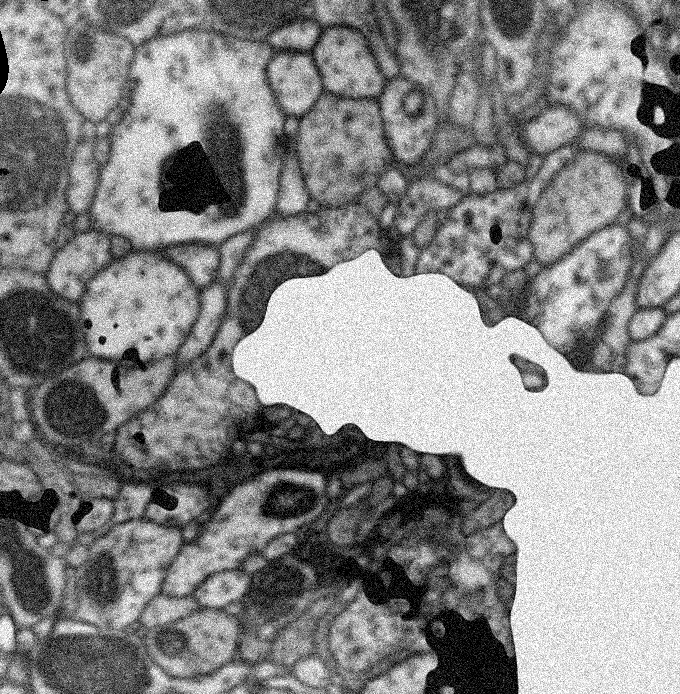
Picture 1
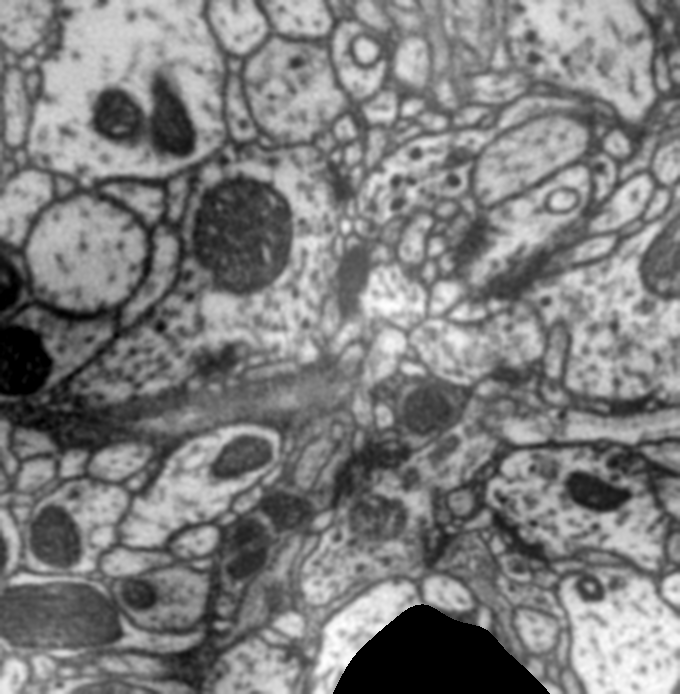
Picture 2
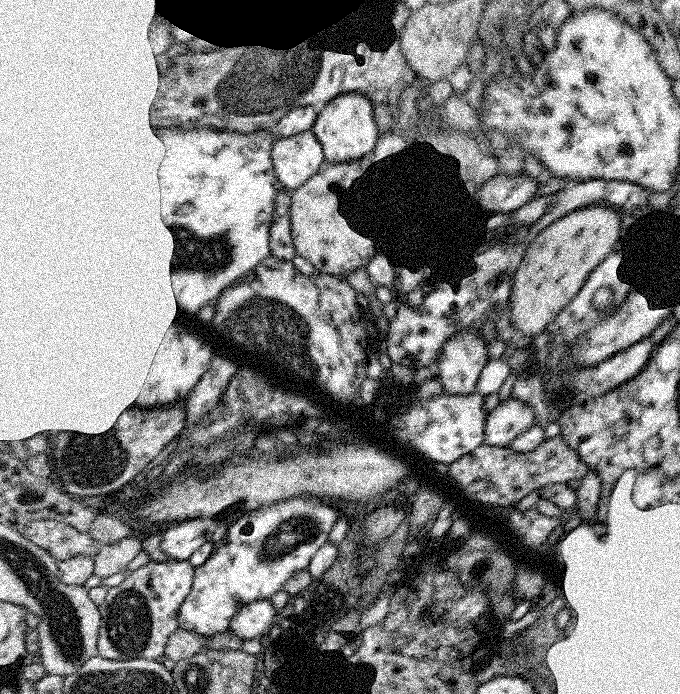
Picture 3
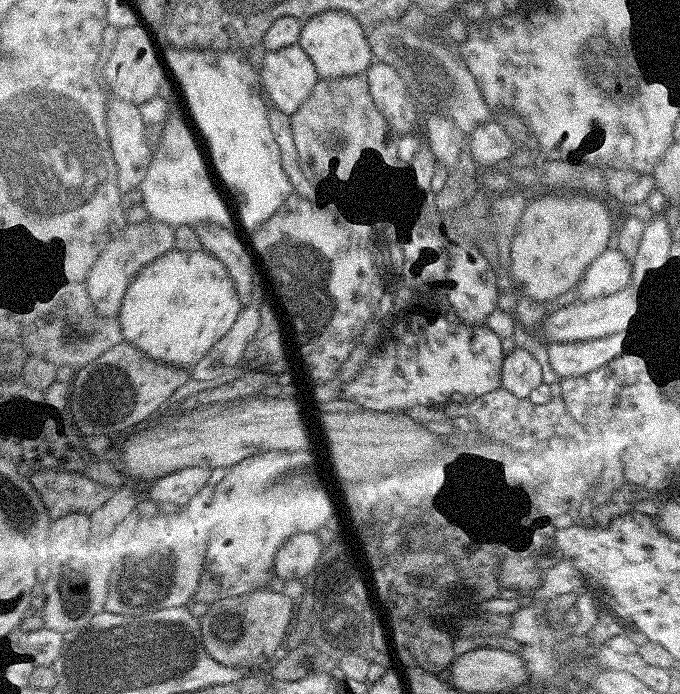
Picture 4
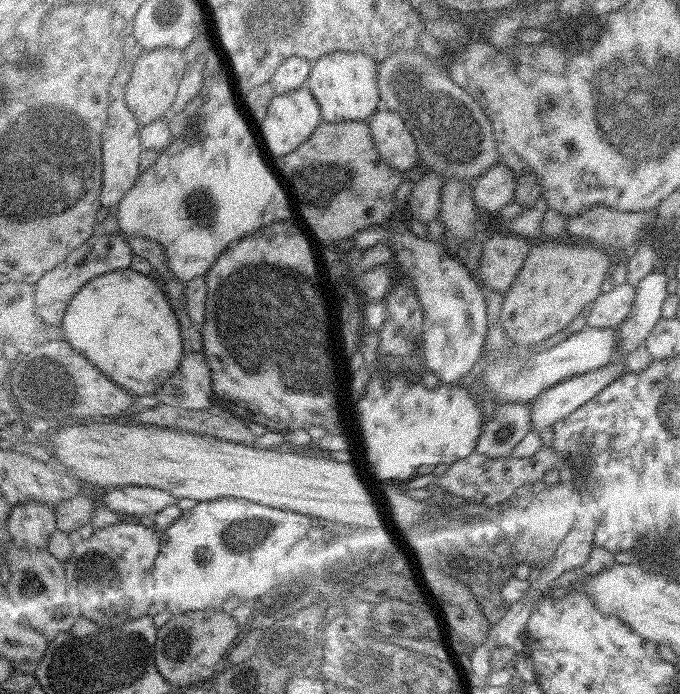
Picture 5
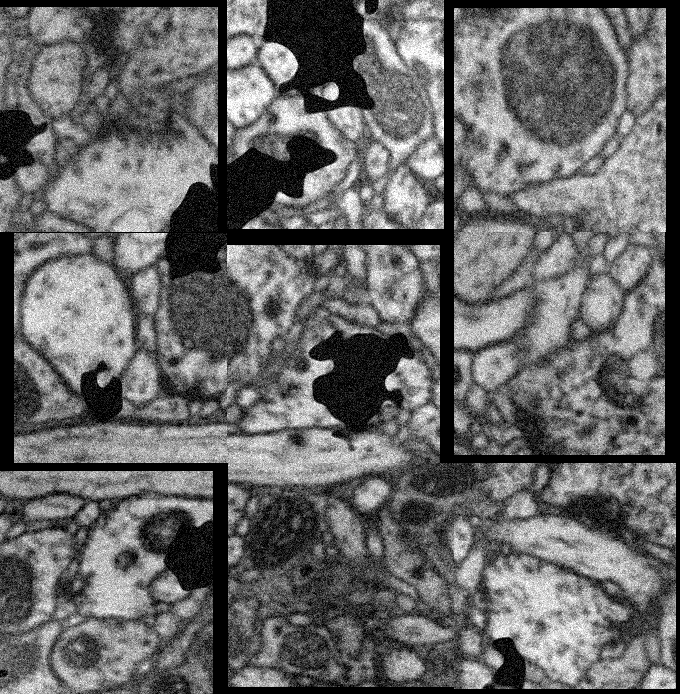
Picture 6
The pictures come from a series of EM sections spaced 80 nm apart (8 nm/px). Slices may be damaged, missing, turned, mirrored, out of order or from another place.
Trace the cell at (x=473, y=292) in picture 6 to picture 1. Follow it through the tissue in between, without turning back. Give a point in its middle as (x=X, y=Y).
(x=587, y=195)

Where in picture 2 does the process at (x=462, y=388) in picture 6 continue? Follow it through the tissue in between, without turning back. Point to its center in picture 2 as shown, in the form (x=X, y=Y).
(x=447, y=291)

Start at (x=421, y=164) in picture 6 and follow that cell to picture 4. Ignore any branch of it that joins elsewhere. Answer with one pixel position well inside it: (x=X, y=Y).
(x=491, y=144)

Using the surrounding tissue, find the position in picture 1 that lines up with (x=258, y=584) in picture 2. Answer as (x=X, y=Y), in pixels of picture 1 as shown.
(x=288, y=633)

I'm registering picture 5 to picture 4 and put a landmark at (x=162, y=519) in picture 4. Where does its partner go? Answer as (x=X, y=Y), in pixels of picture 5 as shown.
(x=130, y=524)

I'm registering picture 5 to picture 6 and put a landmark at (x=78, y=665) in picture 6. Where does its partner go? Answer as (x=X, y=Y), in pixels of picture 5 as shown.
(x=171, y=663)

